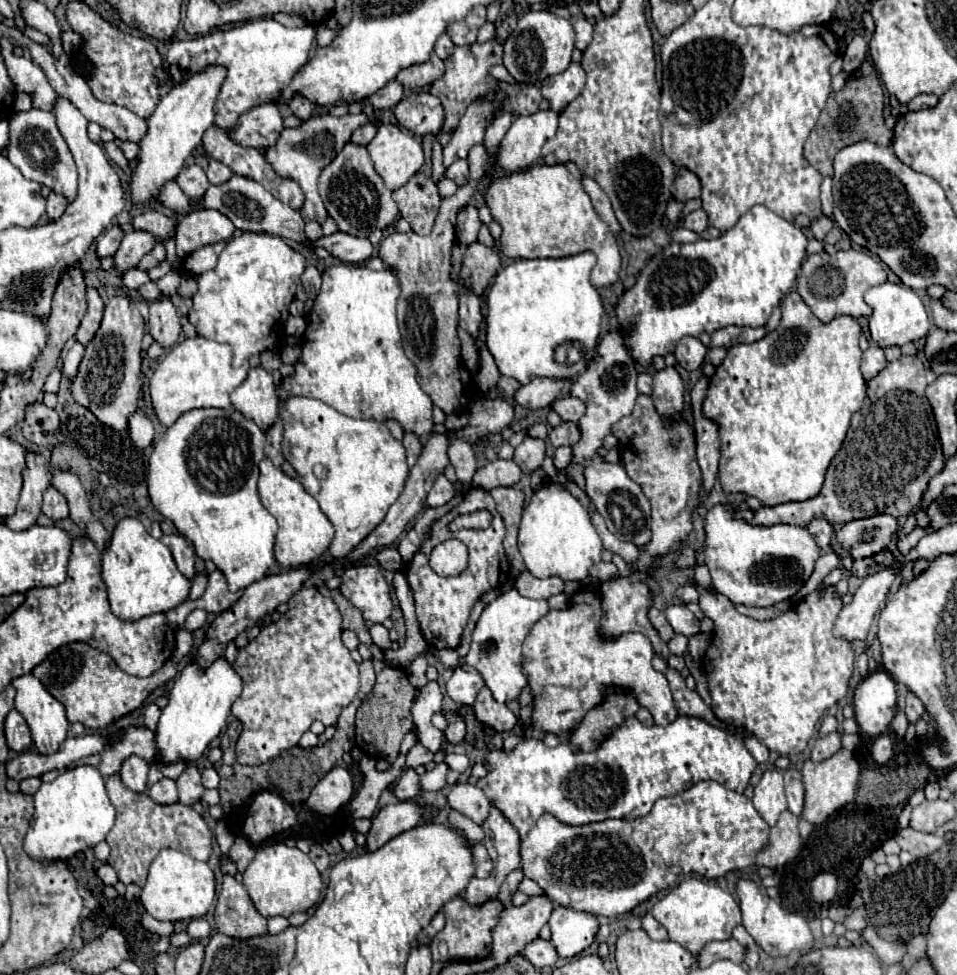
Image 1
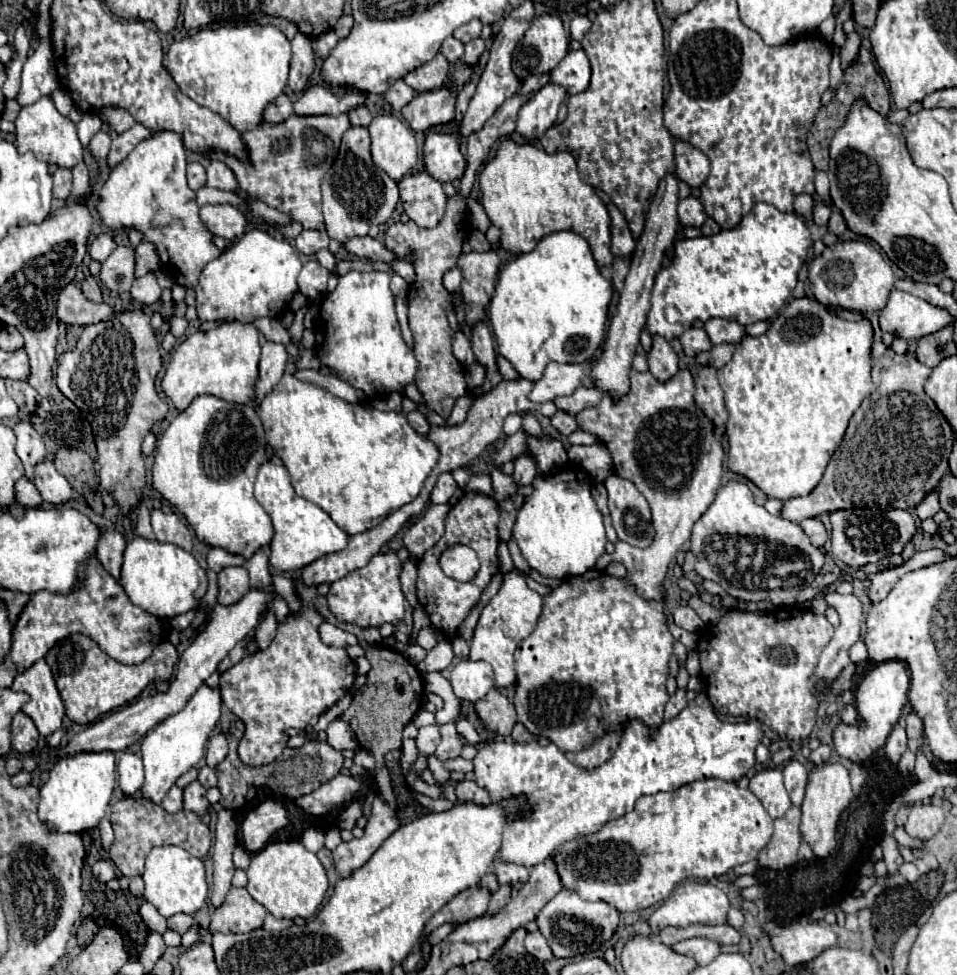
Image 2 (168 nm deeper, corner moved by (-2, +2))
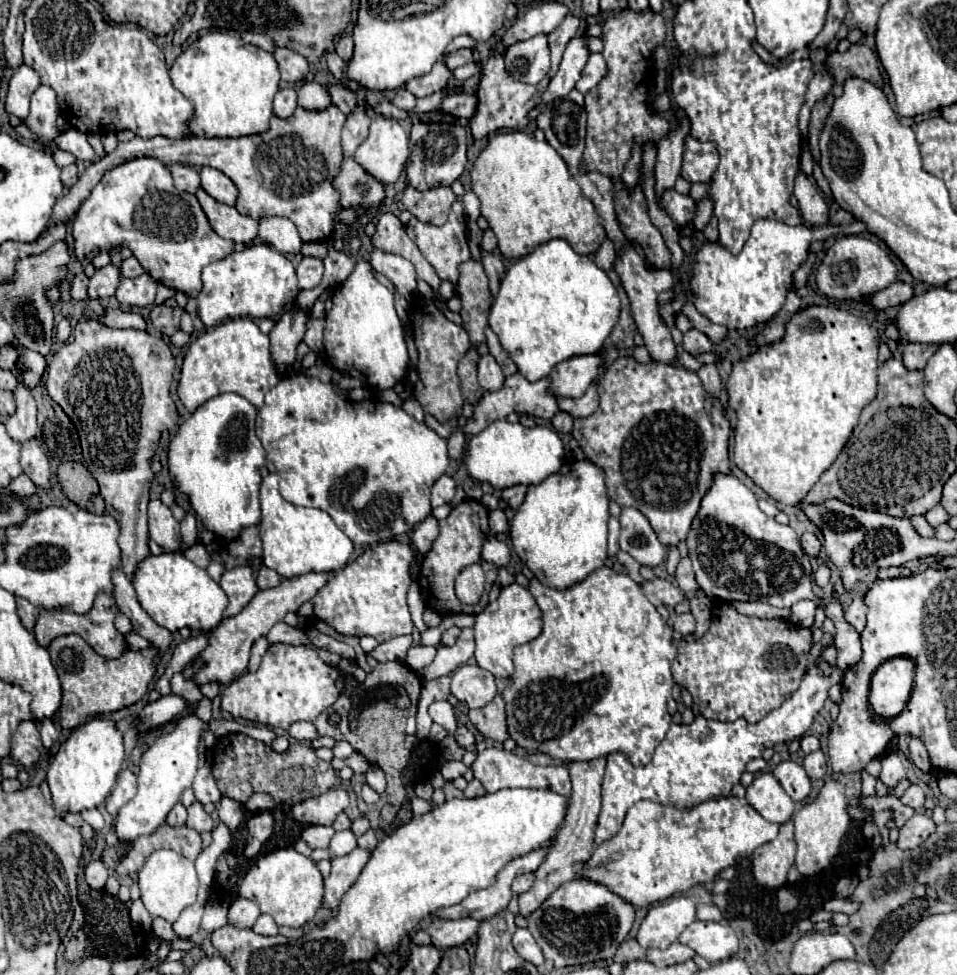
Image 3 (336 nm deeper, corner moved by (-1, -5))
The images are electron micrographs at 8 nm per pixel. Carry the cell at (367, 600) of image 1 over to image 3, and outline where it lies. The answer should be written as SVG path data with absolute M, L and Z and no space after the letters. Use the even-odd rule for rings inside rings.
M395 540L363 552L355 562L333 572L329 584L311 600L315 604L313 614L345 636L373 636L385 642L395 636L411 634L415 626L407 608L407 586L411 582L409 562L413 556L409 544Z

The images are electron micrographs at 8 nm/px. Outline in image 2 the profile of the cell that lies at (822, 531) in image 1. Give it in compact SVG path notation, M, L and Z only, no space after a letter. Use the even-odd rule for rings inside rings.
M806 519L806 521L800 523L800 527L804 529L804 533L808 535L808 539L810 539L810 543L814 547L822 547L826 543L828 533L826 533L826 529L824 529L820 519Z

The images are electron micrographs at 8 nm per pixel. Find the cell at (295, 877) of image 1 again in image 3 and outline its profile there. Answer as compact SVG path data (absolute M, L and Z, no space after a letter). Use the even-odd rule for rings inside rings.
M293 848L278 849L277 852L261 856L251 866L251 870L239 882L239 896L257 902L261 912L269 914L277 926L301 928L311 922L315 912L321 908L323 876L311 858L299 854Z

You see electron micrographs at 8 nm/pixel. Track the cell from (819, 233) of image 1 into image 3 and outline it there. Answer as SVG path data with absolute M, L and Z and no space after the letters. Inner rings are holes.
M799 172L795 180L795 198L799 200L801 216L811 226L825 226L829 220L829 208L821 192L815 188L815 184Z

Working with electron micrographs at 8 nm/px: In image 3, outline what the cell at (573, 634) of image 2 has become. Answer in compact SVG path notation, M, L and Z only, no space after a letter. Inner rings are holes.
M599 568L593 574L589 574L583 582L577 582L577 584L565 588L565 590L543 586L537 578L533 578L531 584L529 584L529 592L533 594L537 606L541 608L541 614L543 614L543 632L535 640L527 642L523 646L517 646L515 652L513 652L515 672L513 672L513 676L509 676L507 688L503 690L503 700L507 704L509 736L519 746L523 746L523 748L527 748L531 752L539 750L539 752L549 754L551 758L557 758L557 760L569 760L569 762L593 760L593 758L599 758L599 756L607 756L609 752L621 750L621 752L625 752L629 756L629 760L633 764L637 764L637 766L649 764L649 760L653 758L655 748L665 738L665 732L669 730L669 724L671 724L671 714L667 712L667 700L669 700L671 688L673 688L671 664L673 664L673 660L679 654L677 648L675 648L675 644L673 644L673 628L667 626L667 622L659 616L659 612L647 600L647 596L643 594L643 590L629 576L617 574L611 568Z

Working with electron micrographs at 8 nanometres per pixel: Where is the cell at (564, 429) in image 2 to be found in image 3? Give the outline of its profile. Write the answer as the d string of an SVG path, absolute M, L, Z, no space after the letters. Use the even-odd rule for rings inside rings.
M557 412L551 420L553 428L559 432L559 434L569 434L571 428L573 428L573 418L567 414L567 412Z

